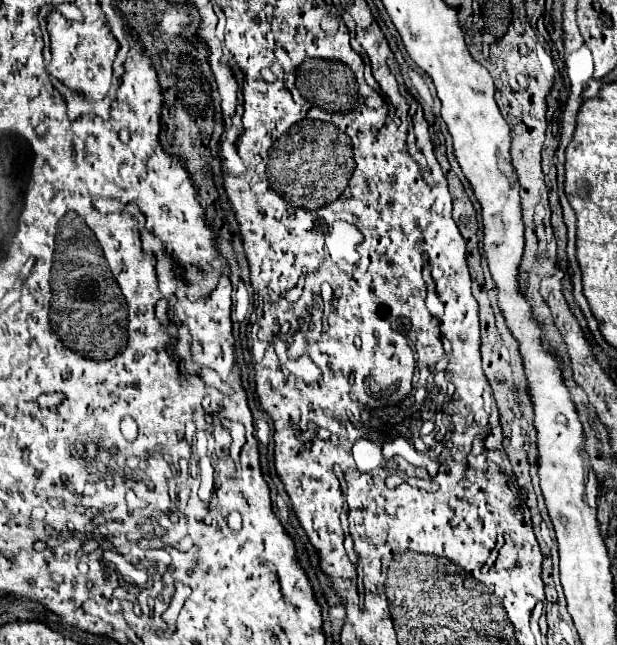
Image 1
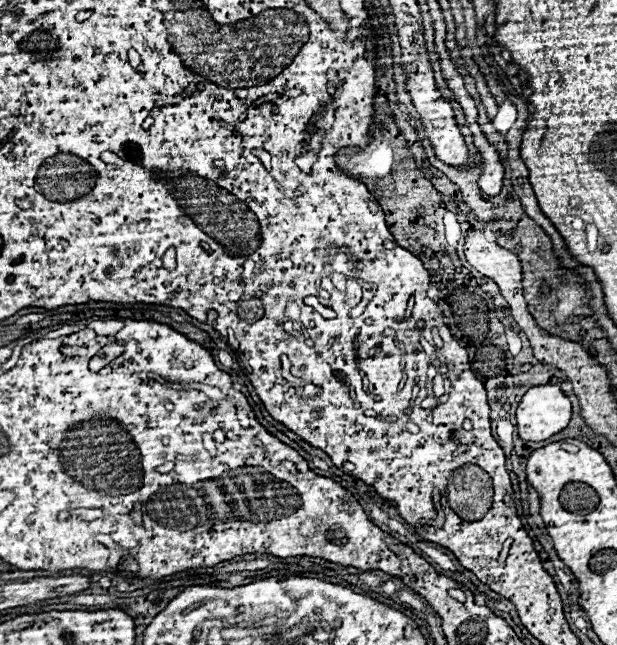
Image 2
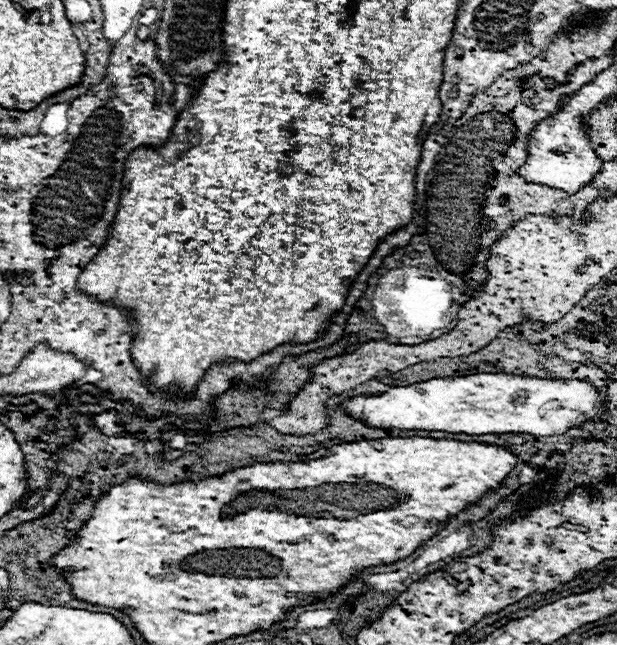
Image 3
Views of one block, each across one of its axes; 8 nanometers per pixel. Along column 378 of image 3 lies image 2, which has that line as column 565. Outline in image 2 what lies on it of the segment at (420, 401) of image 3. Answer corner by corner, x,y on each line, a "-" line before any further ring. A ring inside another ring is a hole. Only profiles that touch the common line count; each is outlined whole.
534,386
522,396
516,408
518,434
526,442
542,442
564,430
570,414
572,404
560,386

